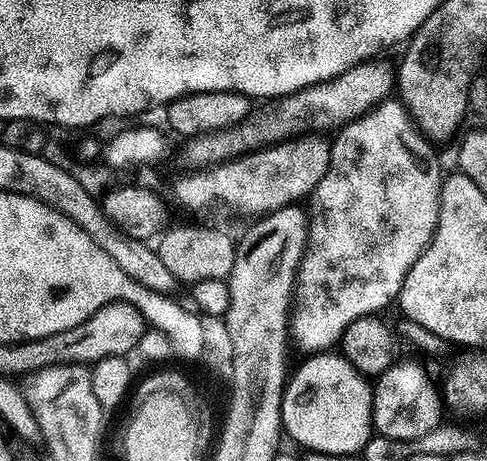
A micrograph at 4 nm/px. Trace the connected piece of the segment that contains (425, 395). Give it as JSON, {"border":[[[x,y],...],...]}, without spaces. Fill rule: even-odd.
{"border":[[[396,361],[382,374],[375,376],[370,423],[375,434],[377,431],[391,441],[420,439],[437,426],[436,391],[428,384],[428,375],[418,364]]]}

